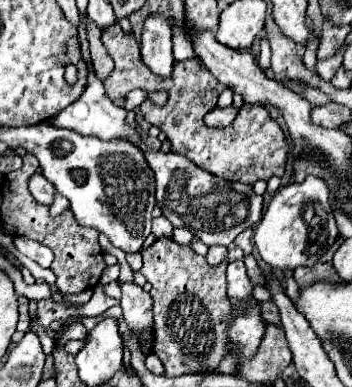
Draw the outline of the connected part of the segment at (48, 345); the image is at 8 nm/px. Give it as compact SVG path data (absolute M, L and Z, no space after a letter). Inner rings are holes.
M30 300L29 301L29 313L31 316L30 327L31 327L32 331L38 335L41 345L43 347L44 353L46 355L50 355L50 354L52 354L52 352L56 346L56 341L52 337L48 337L45 329L38 322L38 319L36 316L36 308L37 308L37 301Z

